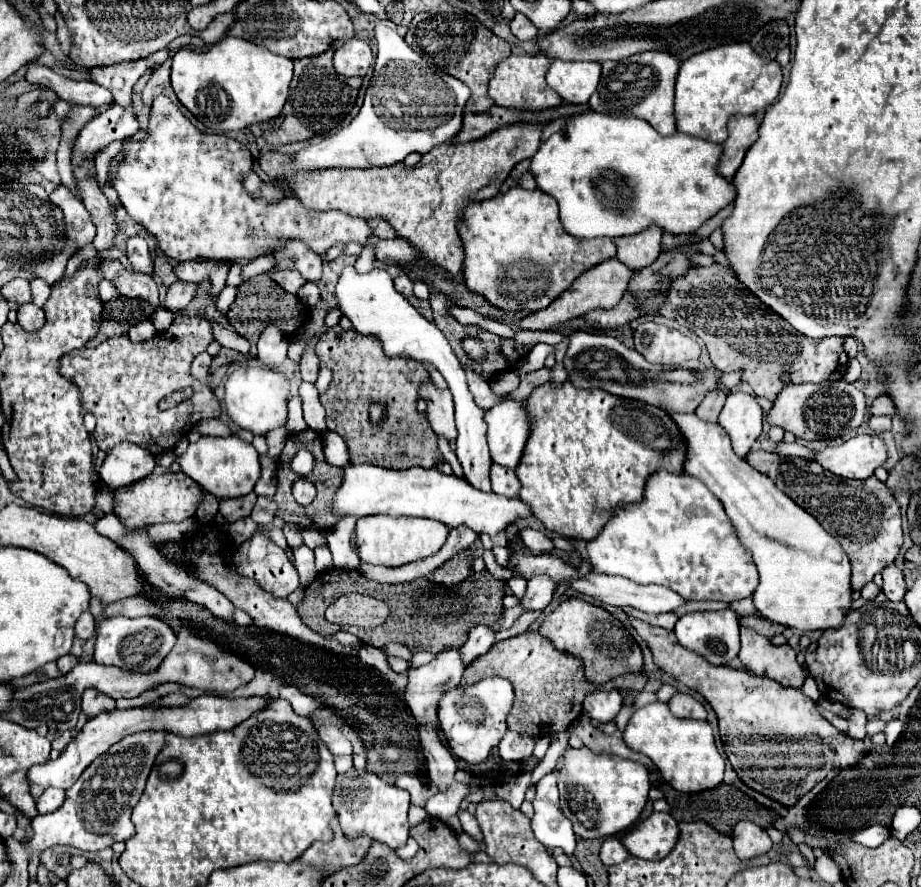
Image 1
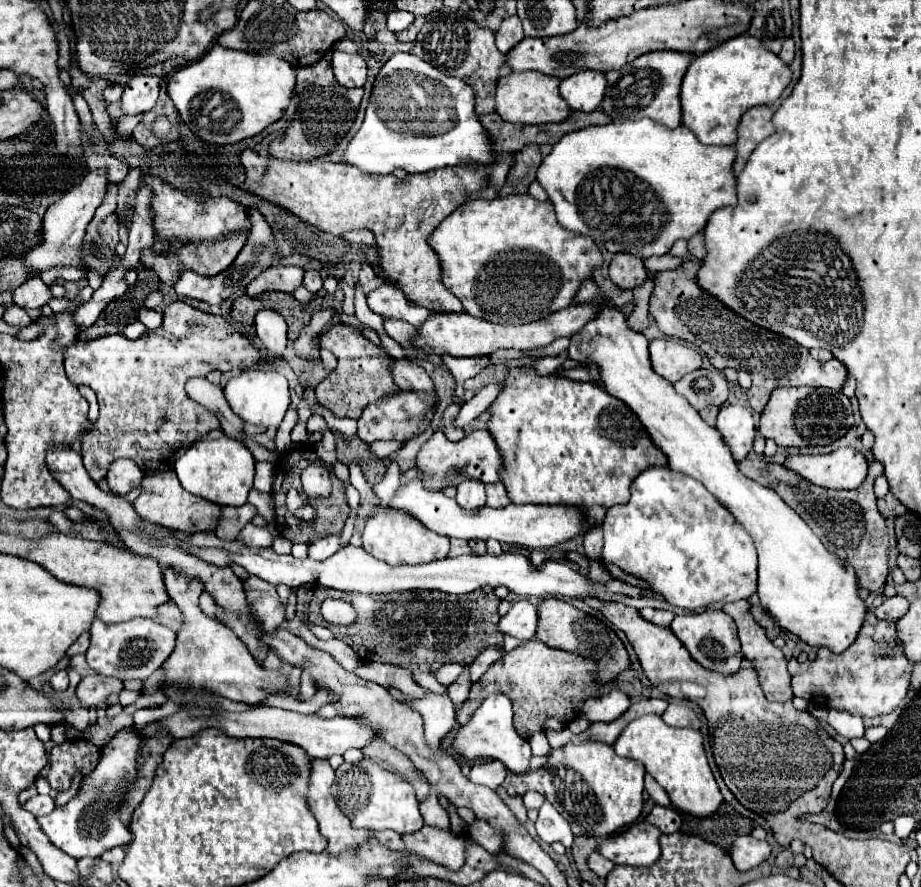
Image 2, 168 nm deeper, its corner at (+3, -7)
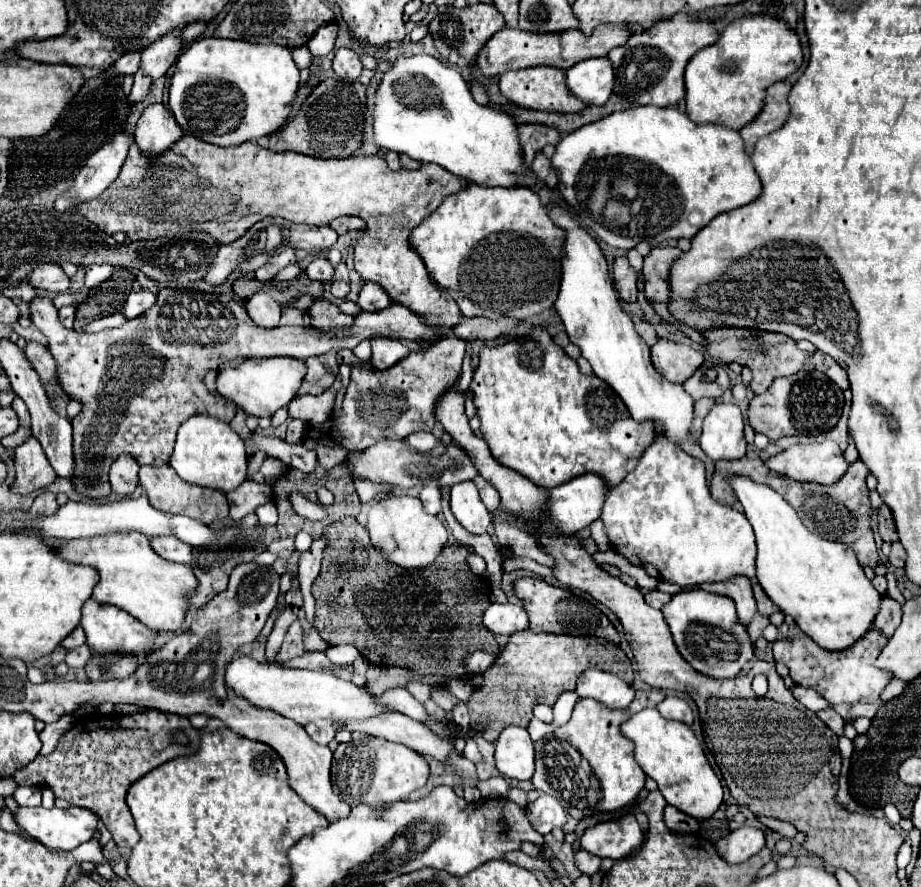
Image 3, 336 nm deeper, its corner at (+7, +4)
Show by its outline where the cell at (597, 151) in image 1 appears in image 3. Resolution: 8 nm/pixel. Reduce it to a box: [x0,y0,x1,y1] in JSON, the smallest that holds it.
[552,107,762,249]

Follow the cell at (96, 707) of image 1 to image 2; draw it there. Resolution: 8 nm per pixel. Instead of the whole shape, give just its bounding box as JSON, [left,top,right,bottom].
[76,674,122,708]

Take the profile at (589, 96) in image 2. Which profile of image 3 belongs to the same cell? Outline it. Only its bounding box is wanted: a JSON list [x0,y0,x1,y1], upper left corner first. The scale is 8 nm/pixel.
[566,57,614,105]

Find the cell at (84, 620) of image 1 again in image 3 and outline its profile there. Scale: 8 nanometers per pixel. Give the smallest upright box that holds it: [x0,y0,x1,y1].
[60,627,86,649]

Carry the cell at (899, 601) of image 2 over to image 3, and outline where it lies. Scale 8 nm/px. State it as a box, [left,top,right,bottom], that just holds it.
[874,597,902,639]

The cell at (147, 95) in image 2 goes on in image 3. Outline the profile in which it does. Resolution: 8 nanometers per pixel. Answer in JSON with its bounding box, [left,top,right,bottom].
[142,29,182,79]

